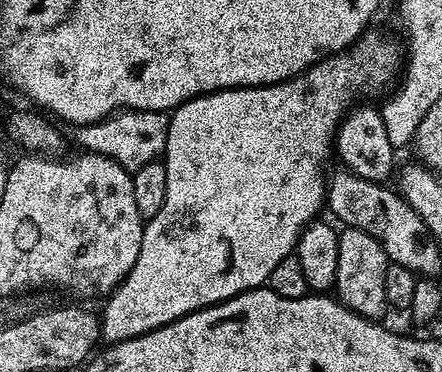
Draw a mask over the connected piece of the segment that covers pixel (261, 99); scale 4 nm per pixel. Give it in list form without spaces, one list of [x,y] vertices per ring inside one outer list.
[[[368,31],[342,53],[333,53],[324,57],[316,65],[308,67],[304,73],[299,73],[289,81],[282,81],[279,85],[257,85],[245,89],[222,89],[216,93],[206,93],[204,97],[194,97],[178,105],[169,117],[169,135],[167,146],[161,158],[165,167],[165,203],[161,203],[161,211],[149,218],[149,223],[143,226],[141,239],[141,255],[137,255],[137,263],[129,271],[126,281],[122,281],[106,298],[103,313],[101,312],[101,337],[104,342],[114,343],[133,339],[137,335],[145,335],[157,327],[165,327],[185,315],[207,305],[216,305],[227,301],[231,297],[241,295],[250,289],[266,286],[269,275],[273,275],[273,267],[281,263],[281,259],[292,256],[299,236],[304,229],[320,216],[319,208],[325,205],[325,173],[323,164],[327,156],[332,156],[335,133],[339,130],[339,122],[343,114],[352,108],[359,89],[363,93],[375,93],[383,89],[391,80],[394,82],[401,73],[401,45],[383,33]]]

